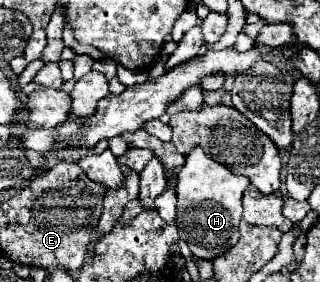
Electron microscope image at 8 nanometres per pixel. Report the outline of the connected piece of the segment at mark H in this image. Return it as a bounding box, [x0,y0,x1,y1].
[175,148,249,260]

